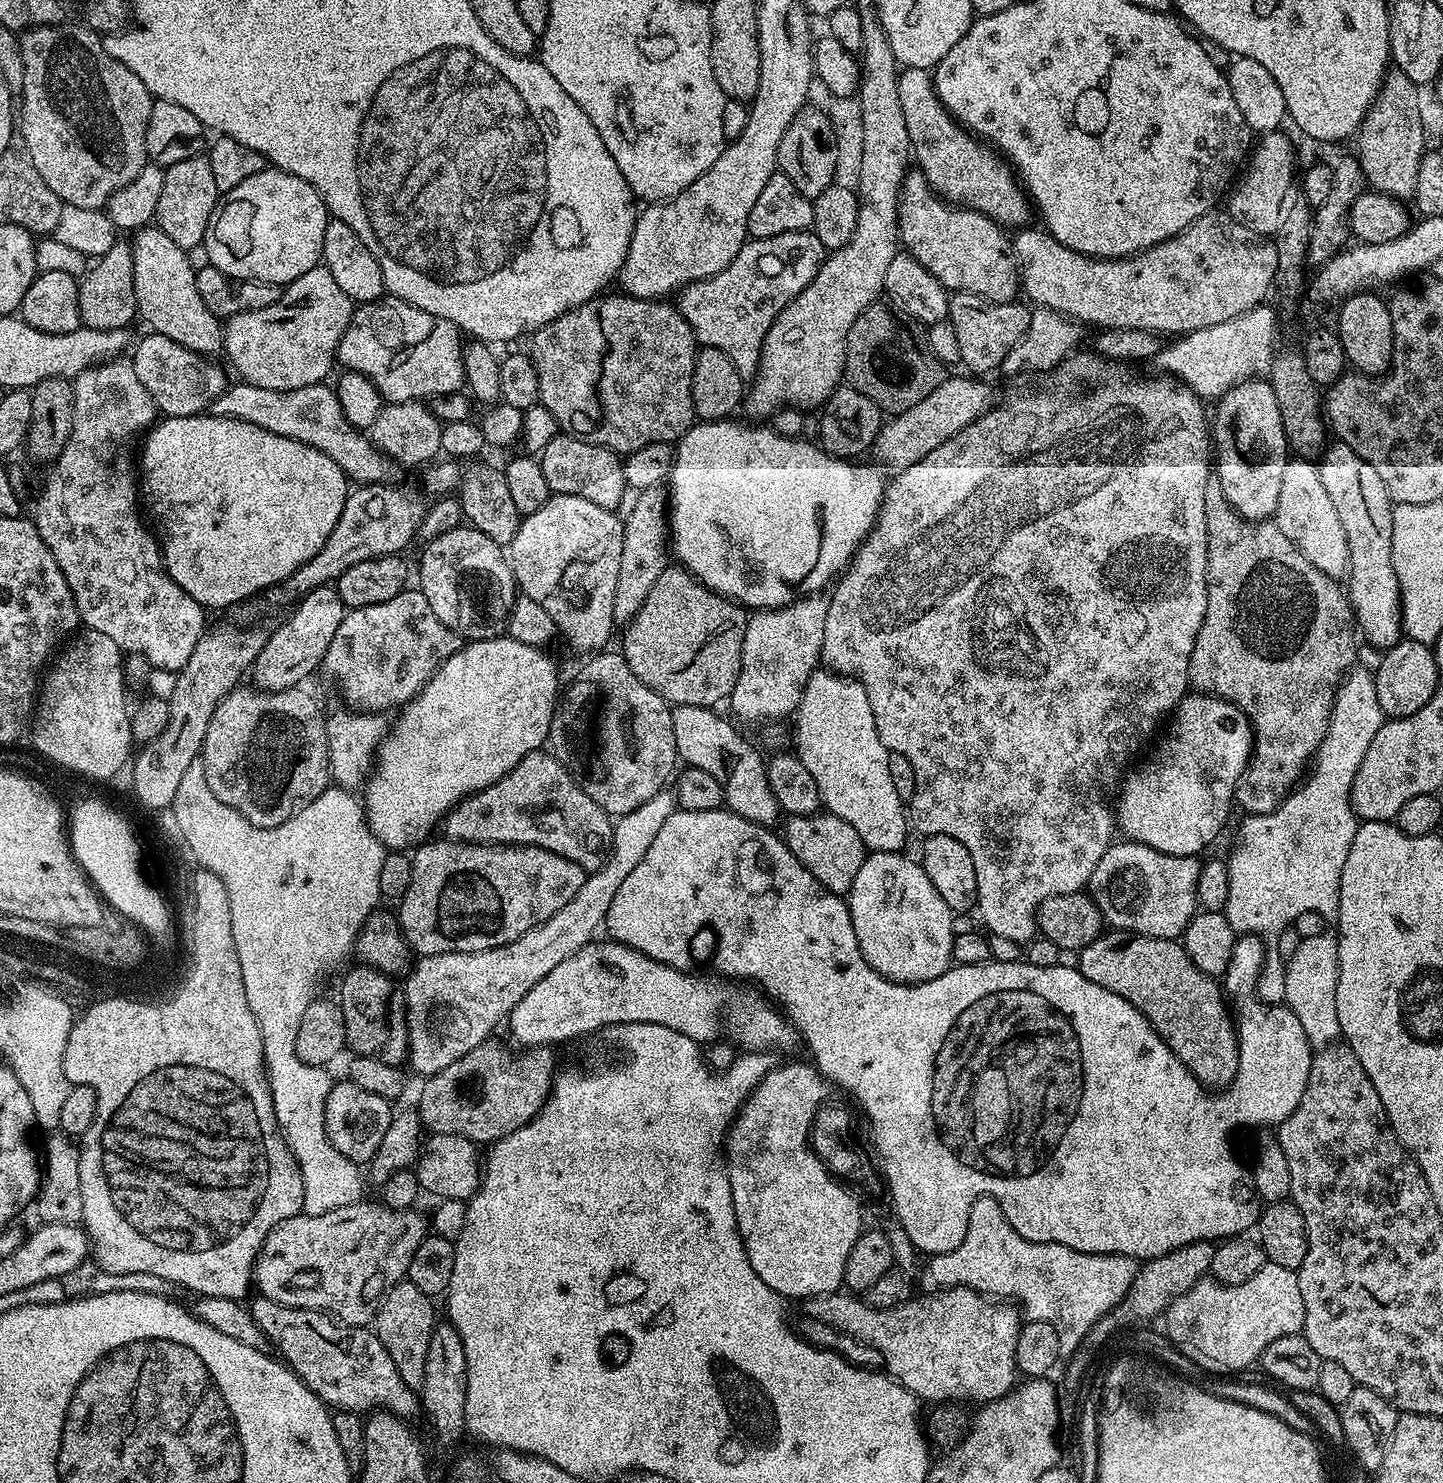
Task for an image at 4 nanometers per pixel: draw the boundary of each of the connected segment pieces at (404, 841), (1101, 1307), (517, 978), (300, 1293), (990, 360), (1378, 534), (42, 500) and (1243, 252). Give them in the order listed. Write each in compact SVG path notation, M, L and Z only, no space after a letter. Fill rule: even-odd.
M507 634L495 636L489 640L473 640L465 643L453 656L446 658L433 676L428 679L424 689L403 705L401 712L404 713L397 718L393 728L391 725L390 731L381 741L381 745L377 749L377 760L373 772L367 777L362 788L362 793L364 792L362 807L368 828L381 841L385 849L412 850L425 843L431 837L428 835L435 828L437 831L438 825L455 804L501 780L506 773L514 770L514 766L518 766L518 762L522 762L522 758L526 754L537 751L547 741L548 731L552 725L552 714L556 710L558 693L561 691L562 683L560 684L560 676L556 673L555 662L546 653L544 648L526 646L526 642L512 640Z
M980 1196L970 1206L962 1246L927 1262L933 1282L940 1288L972 1288L1004 1302L1015 1302L1028 1320L1050 1322L1058 1329L1058 1346L1064 1358L1081 1348L1088 1331L1122 1302L1138 1267L1129 1256L1086 1254L1061 1244L1030 1242L1010 1226L993 1196Z
M665 790L654 794L638 810L619 817L612 826L612 847L607 860L587 877L578 894L554 918L531 928L522 938L501 948L481 952L447 952L421 956L411 965L408 981L403 981L404 1007L408 1018L408 1058L420 1078L446 1070L450 1062L458 1062L470 1050L489 1039L512 1007L533 988L558 962L566 962L570 954L593 943L596 927L603 925L610 902L618 894L618 886L626 882L626 874L646 858L654 834L662 830L666 818L678 810L676 793Z
M357 1202L350 1206L342 1206L338 1210L330 1210L330 1214L318 1214L317 1216L299 1215L289 1220L284 1220L277 1228L273 1228L264 1240L264 1245L260 1247L260 1255L256 1257L254 1269L254 1284L259 1295L265 1296L267 1300L276 1300L280 1304L285 1304L291 1308L309 1308L315 1312L326 1312L336 1317L337 1320L345 1324L355 1324L357 1326L368 1326L376 1319L376 1311L380 1308L380 1302L385 1294L408 1275L410 1258L414 1258L414 1250L423 1242L424 1237L429 1235L430 1224L424 1216L412 1208L389 1208L383 1202L377 1204L364 1204Z
M952 292L948 301L948 323L954 326L954 335L958 337L958 350L960 351L960 364L968 367L972 374L984 374L980 372L996 372L1001 362L1010 354L1010 350L1018 343L1018 338L1026 334L1026 326L1030 326L1032 317L1027 303L1013 302L1010 304L995 304L978 294L969 292Z
M1332 443L1323 449L1318 467L1322 486L1326 486L1326 494L1330 502L1334 502L1334 510L1338 510L1338 518L1342 522L1342 530L1346 530L1346 542L1350 546L1346 573L1348 603L1352 605L1359 635L1363 639L1365 636L1379 650L1387 650L1402 639L1400 587L1392 561L1394 502L1370 462L1363 460L1350 446Z
M113 358L103 364L92 365L76 376L72 389L74 426L62 454L51 465L52 473L36 500L36 529L50 554L54 554L54 562L58 562L70 586L81 621L88 628L98 630L98 634L106 634L113 642L118 642L121 652L137 652L145 656L153 668L178 673L186 662L190 662L190 654L194 654L198 638L202 638L206 631L206 609L190 598L190 594L186 594L186 590L182 590L178 582L171 580L164 571L161 545L149 525L140 521L142 508L138 503L137 477L133 469L132 472L128 469L126 461L120 460L117 464L112 461L116 456L116 444L112 440L139 437L157 423L156 403L150 390L142 386L142 378L138 378L128 358Z
M1213 210L1204 216L1199 216L1197 220L1186 230L1182 230L1177 236L1171 236L1169 240L1163 240L1153 248L1147 248L1145 252L1137 252L1135 256L1125 256L1118 260L1098 260L1095 256L1083 256L1066 246L1059 244L1043 227L1024 226L1012 240L1012 248L1016 251L1016 261L1020 264L1020 283L1023 295L1028 295L1027 299L1033 305L1042 308L1054 308L1062 313L1063 316L1071 316L1074 320L1079 320L1081 324L1088 326L1097 324L1097 329L1106 328L1129 328L1139 332L1176 332L1172 334L1187 334L1194 330L1202 330L1206 326L1218 326L1218 322L1226 322L1238 314L1242 314L1251 308L1259 308L1265 303L1268 291L1273 291L1276 283L1276 271L1278 270L1278 254L1276 253L1275 243L1267 235L1256 233L1254 230L1247 229L1240 225L1232 216L1224 210Z

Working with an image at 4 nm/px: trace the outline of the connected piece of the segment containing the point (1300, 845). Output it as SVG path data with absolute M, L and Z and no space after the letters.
M1360 668L1351 669L1336 689L1332 704L1332 716L1328 721L1328 733L1320 743L1310 771L1297 784L1288 797L1273 812L1261 816L1245 815L1236 836L1232 853L1226 856L1230 874L1230 898L1226 898L1224 917L1237 934L1253 932L1268 946L1278 942L1278 934L1298 918L1298 914L1317 912L1325 922L1332 922L1340 914L1340 879L1342 866L1346 866L1346 854L1350 854L1350 842L1358 827L1356 811L1352 809L1352 783L1374 734L1378 734L1386 719L1381 703L1378 702L1376 681L1373 673Z

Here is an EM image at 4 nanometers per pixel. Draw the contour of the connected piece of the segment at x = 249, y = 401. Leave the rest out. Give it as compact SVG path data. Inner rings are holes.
M232 382L222 394L218 394L218 398L214 398L210 412L211 415L222 418L233 416L245 420L274 434L282 434L286 438L295 438L298 442L309 444L314 450L322 450L322 454L338 462L349 481L360 486L384 484L392 468L394 469L393 461L389 460L361 429L353 428L350 422L346 422L346 414L342 414L342 406L335 391L327 383L283 392L262 390L258 386L243 382Z

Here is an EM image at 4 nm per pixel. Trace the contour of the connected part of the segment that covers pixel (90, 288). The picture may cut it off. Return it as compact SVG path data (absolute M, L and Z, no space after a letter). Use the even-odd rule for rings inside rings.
M118 242L105 256L99 257L93 264L96 265L85 274L84 280L82 276L79 281L78 310L81 325L94 330L127 329L128 323L138 316L134 294L133 245L128 242L126 244Z

